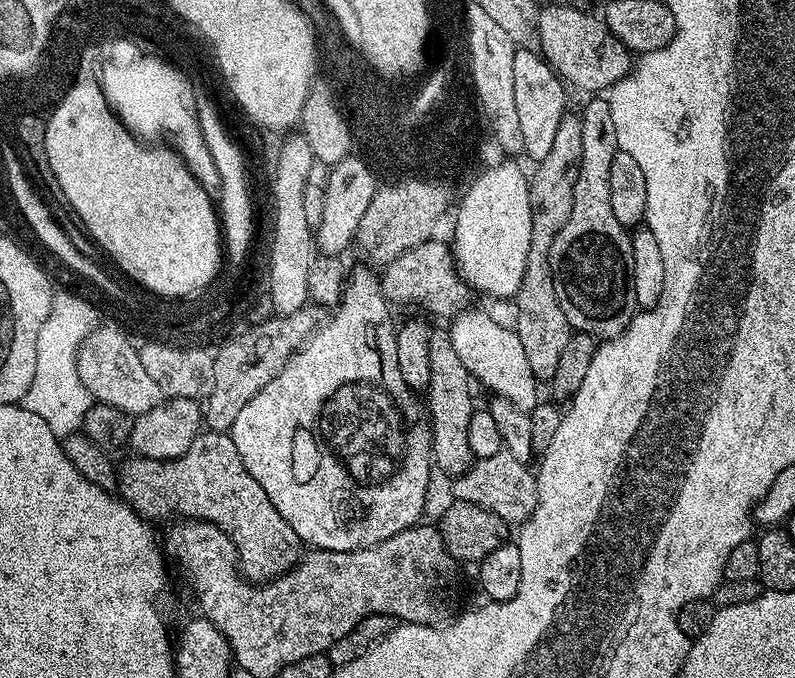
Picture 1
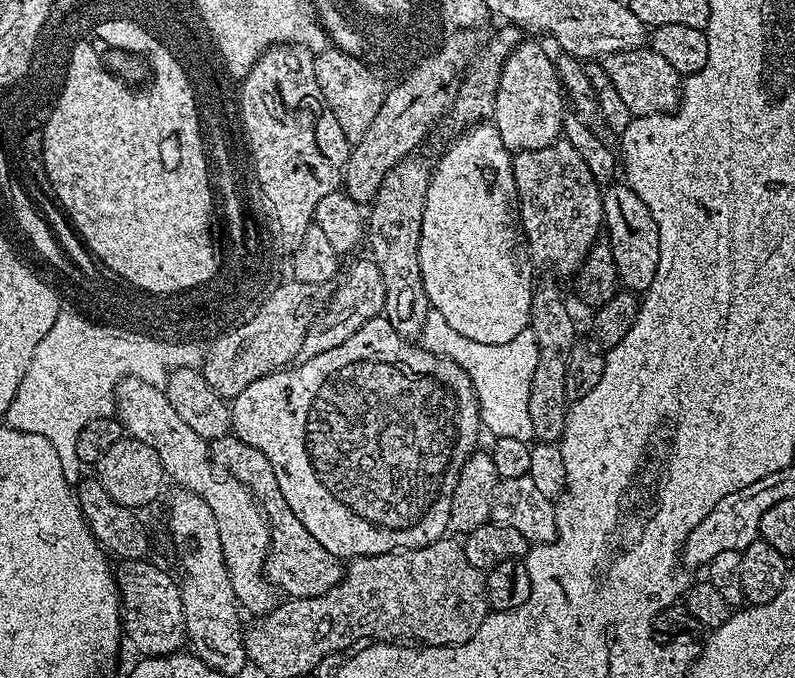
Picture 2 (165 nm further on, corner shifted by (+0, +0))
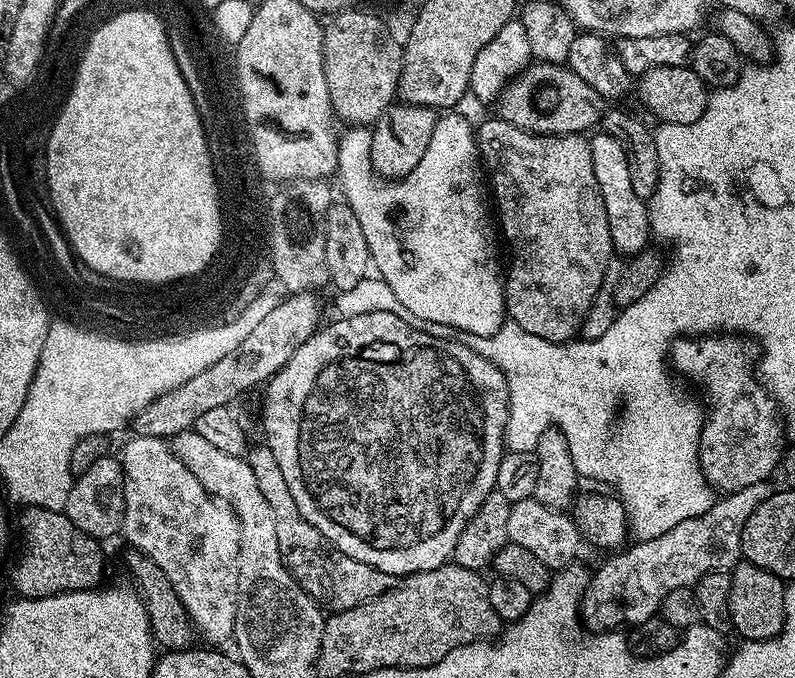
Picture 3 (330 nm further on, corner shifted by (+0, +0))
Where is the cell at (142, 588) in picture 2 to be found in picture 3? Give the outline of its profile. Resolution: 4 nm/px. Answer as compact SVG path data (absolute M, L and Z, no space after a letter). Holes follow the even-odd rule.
M25 507L20 516L20 553L16 556L16 565L12 568L12 584L16 587L15 595L26 600L37 600L47 596L57 596L63 592L77 592L97 587L104 576L105 545L93 536L88 536L65 512L55 512L45 508Z

